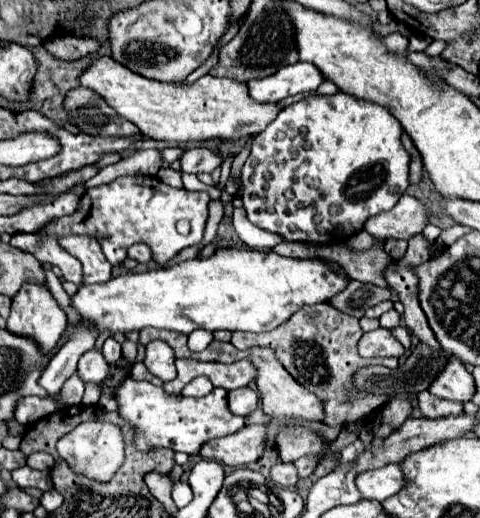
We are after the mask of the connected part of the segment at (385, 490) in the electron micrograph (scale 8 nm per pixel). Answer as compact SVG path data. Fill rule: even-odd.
M396 462L396 464L386 464L384 468L378 470L360 472L356 478L356 486L364 498L384 502L386 498L398 494L406 486L404 478L406 476L400 468L400 462Z

